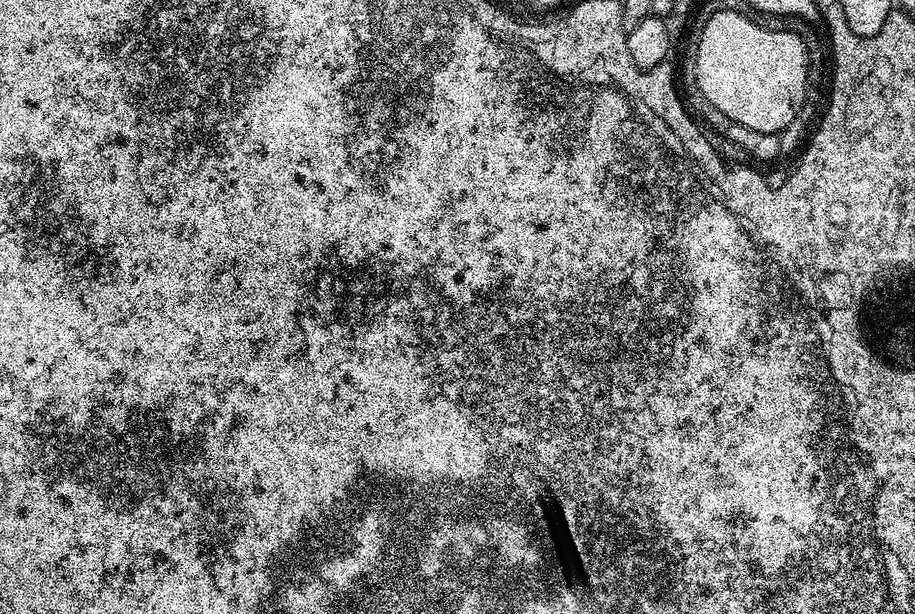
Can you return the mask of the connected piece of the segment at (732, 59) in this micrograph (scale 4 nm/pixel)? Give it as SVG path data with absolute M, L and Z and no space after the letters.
M740 12L714 14L696 37L696 81L710 106L750 130L787 133L808 92L810 57L803 37L768 30Z

